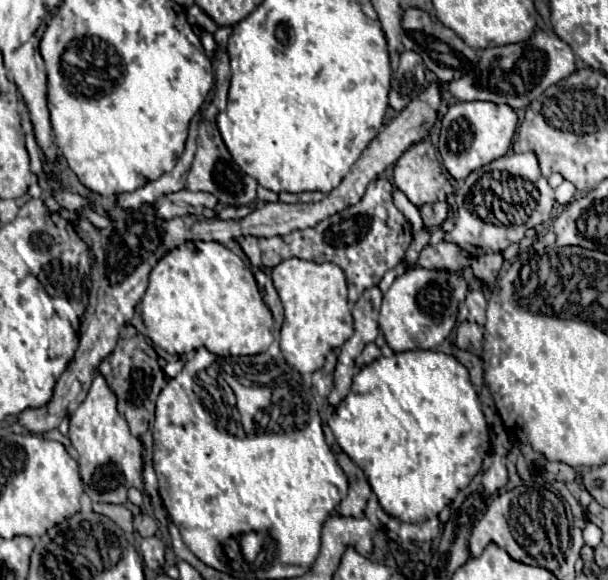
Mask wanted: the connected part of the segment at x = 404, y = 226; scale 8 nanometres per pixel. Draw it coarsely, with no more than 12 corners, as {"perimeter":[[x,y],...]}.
{"perimeter":[[377,178],[307,230],[243,240],[255,268],[287,258],[337,264],[349,302],[377,286],[411,224]]}

